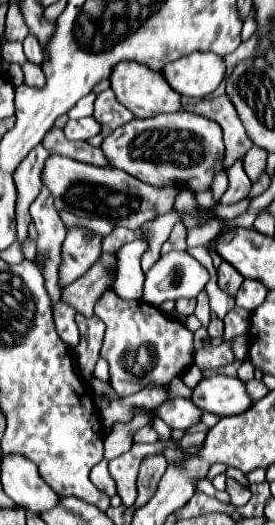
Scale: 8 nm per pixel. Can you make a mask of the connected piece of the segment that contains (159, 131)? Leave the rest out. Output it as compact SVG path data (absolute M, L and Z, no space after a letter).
M184 109L150 119L132 119L104 139L102 151L112 167L132 173L132 177L148 181L148 185L184 185L194 193L208 191L216 173L224 169L220 165L224 161L224 133L220 133L220 125Z

